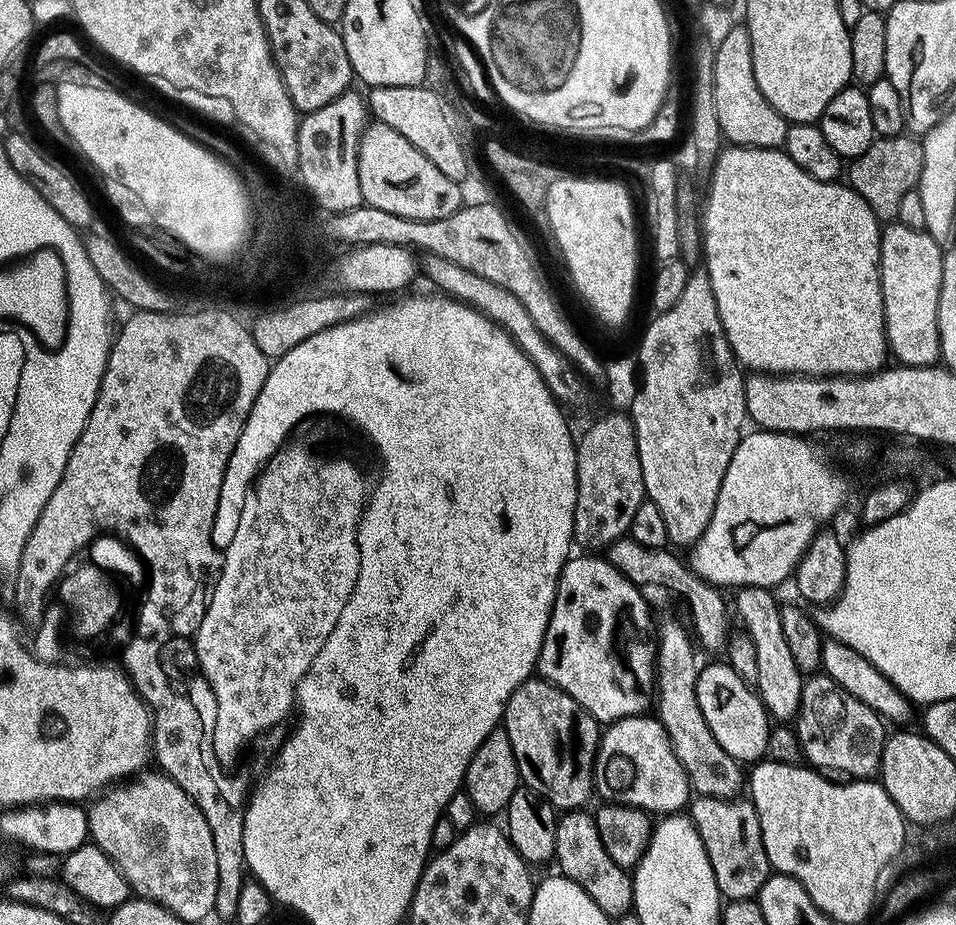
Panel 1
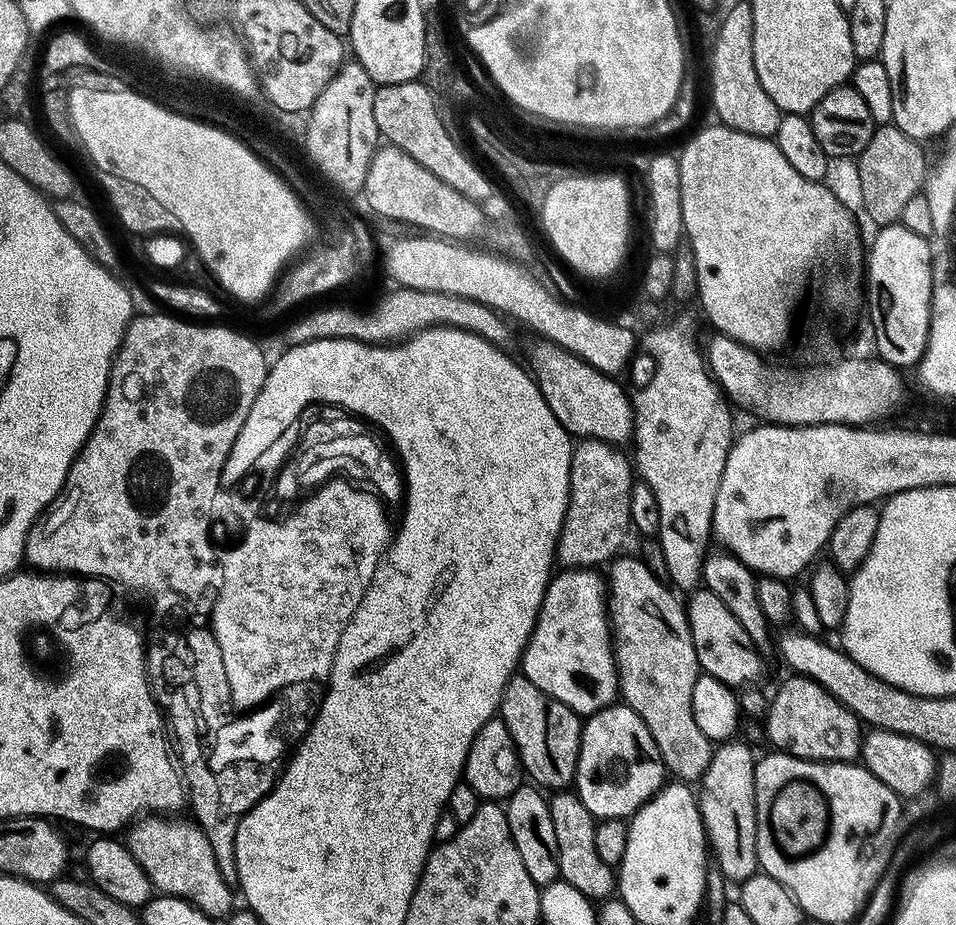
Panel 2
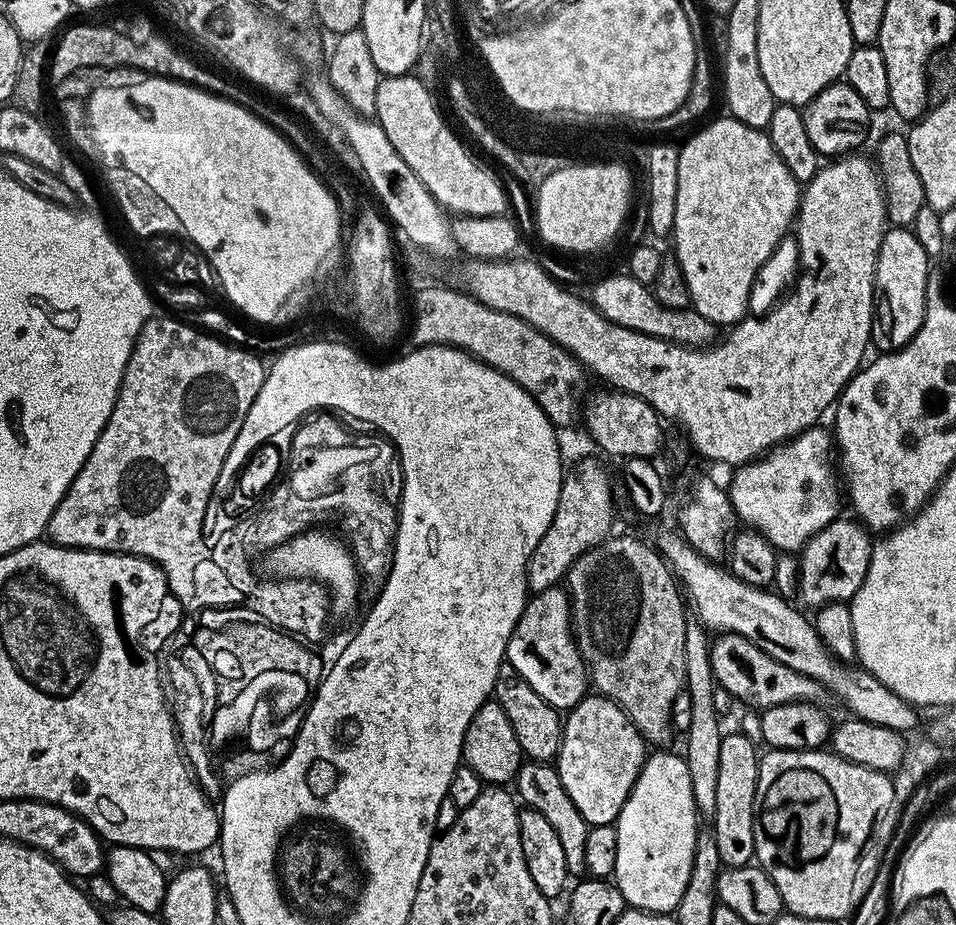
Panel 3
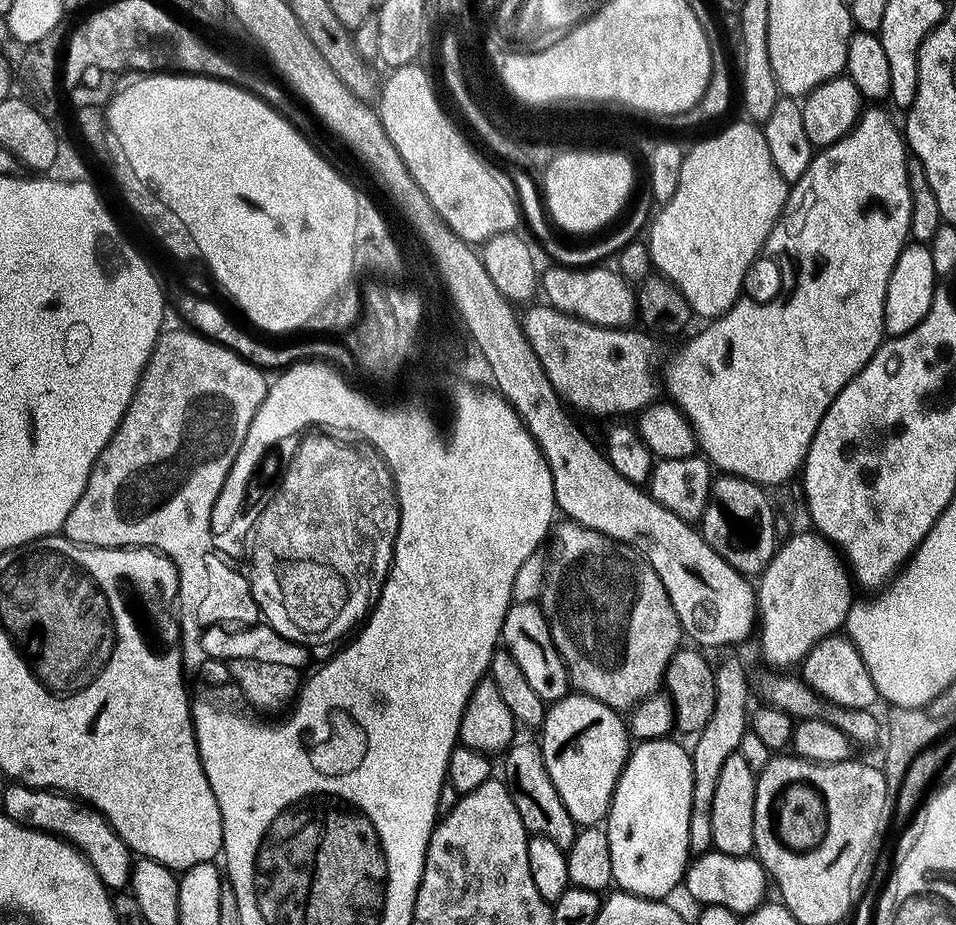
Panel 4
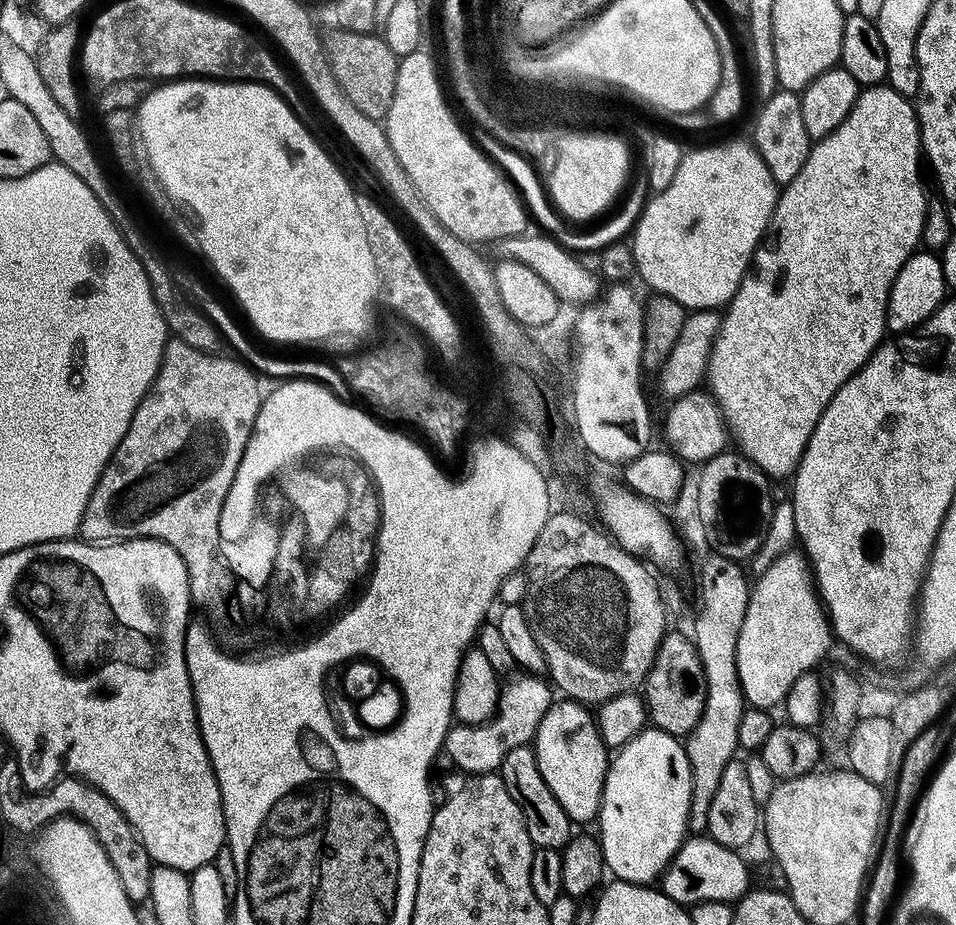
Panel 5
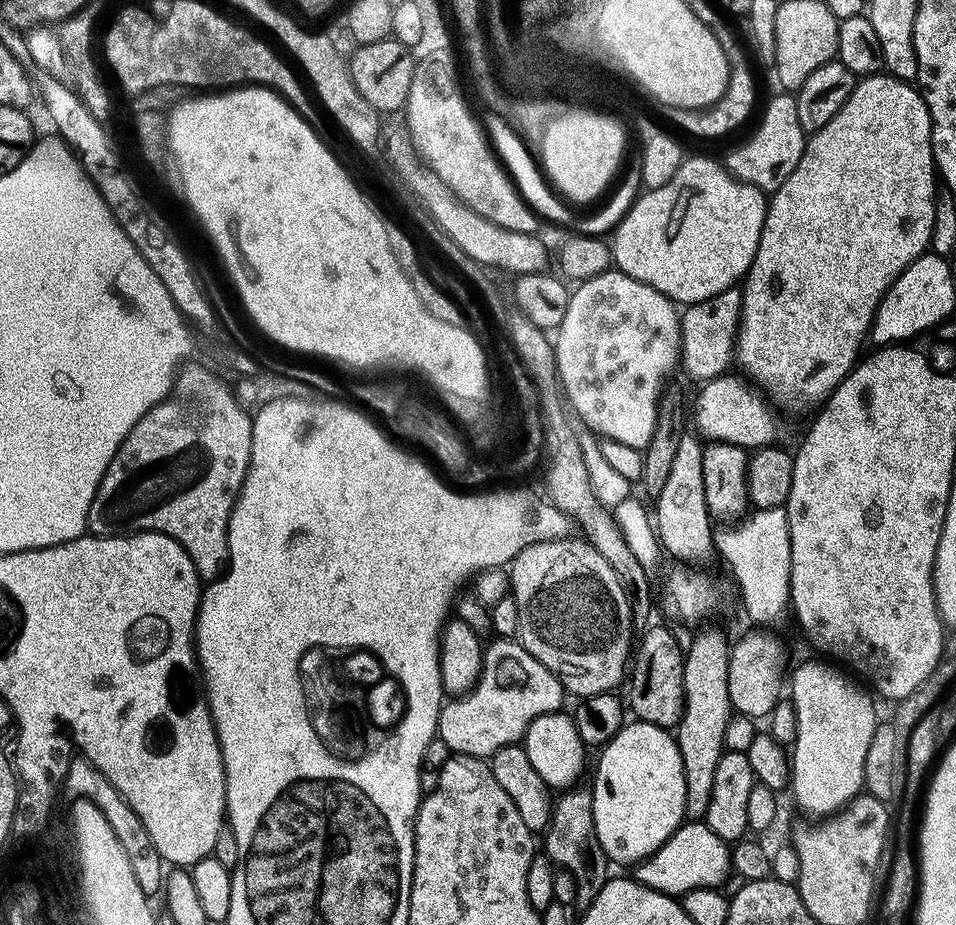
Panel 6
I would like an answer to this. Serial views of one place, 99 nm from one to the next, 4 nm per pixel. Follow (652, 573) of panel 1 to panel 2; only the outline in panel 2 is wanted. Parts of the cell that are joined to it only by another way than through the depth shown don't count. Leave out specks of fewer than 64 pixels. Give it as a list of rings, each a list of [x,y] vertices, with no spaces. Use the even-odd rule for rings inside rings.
[[[700,586],[686,600],[690,638],[694,642],[694,654],[698,654],[701,673],[713,676],[733,690],[755,685],[764,676],[764,664],[760,661],[761,649],[746,634],[742,622],[734,618],[726,603],[705,586]]]

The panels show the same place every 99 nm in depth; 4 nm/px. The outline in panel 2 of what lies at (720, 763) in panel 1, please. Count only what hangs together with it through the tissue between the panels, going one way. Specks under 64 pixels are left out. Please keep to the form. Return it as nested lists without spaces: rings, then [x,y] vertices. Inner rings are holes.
[[[617,555],[606,568],[606,615],[620,673],[619,695],[646,722],[665,769],[677,781],[699,781],[710,766],[714,744],[698,728],[691,708],[694,684],[702,673],[690,638],[688,613],[664,580],[665,585],[638,557],[624,555]]]

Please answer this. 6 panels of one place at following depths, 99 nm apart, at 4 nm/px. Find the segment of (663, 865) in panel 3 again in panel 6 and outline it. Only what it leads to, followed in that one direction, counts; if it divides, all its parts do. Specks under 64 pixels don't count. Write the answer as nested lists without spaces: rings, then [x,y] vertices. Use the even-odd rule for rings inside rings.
[[[628,722],[600,754],[596,777],[590,781],[596,837],[609,861],[635,866],[657,852],[685,819],[686,782],[679,746],[671,731]]]

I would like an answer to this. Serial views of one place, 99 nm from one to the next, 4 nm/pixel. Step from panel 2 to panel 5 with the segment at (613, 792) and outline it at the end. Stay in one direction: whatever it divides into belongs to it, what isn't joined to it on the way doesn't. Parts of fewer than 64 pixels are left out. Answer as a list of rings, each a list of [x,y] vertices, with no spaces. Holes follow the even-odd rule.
[[[557,699],[538,726],[534,747],[538,758],[538,770],[542,778],[546,778],[546,786],[554,790],[554,798],[562,802],[562,810],[566,810],[573,825],[588,824],[591,820],[593,823],[600,814],[600,803],[604,797],[604,783],[610,763],[610,750],[604,744],[604,737],[600,735],[595,715],[578,700]]]

